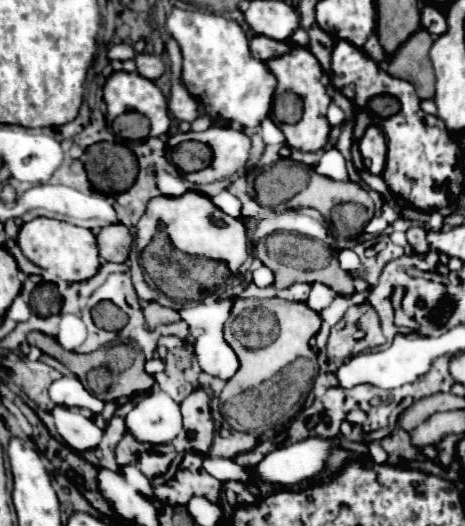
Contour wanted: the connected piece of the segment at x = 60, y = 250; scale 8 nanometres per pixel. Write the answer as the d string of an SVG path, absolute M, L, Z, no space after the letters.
M34 218L34 220L26 222L18 234L18 246L22 248L24 256L30 262L34 262L36 266L40 266L68 282L90 280L100 270L98 244L96 244L96 236L92 234L92 230L72 226L62 220Z

